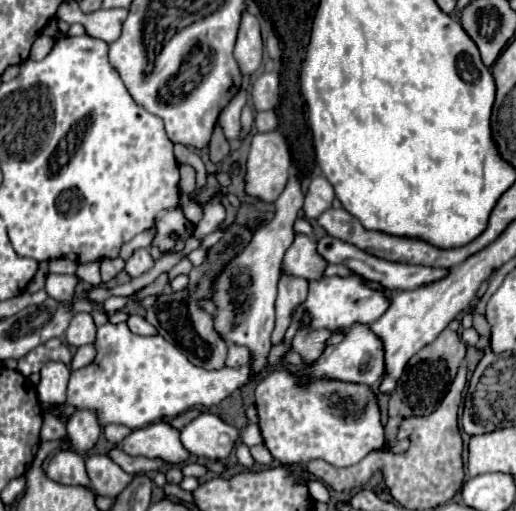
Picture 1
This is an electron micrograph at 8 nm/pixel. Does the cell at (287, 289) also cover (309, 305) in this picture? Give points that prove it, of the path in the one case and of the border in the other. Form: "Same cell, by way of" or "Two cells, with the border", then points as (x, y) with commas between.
Two cells, with the border (273, 346), (284, 342), (289, 326), (293, 323), (294, 313), (307, 299), (309, 282)

